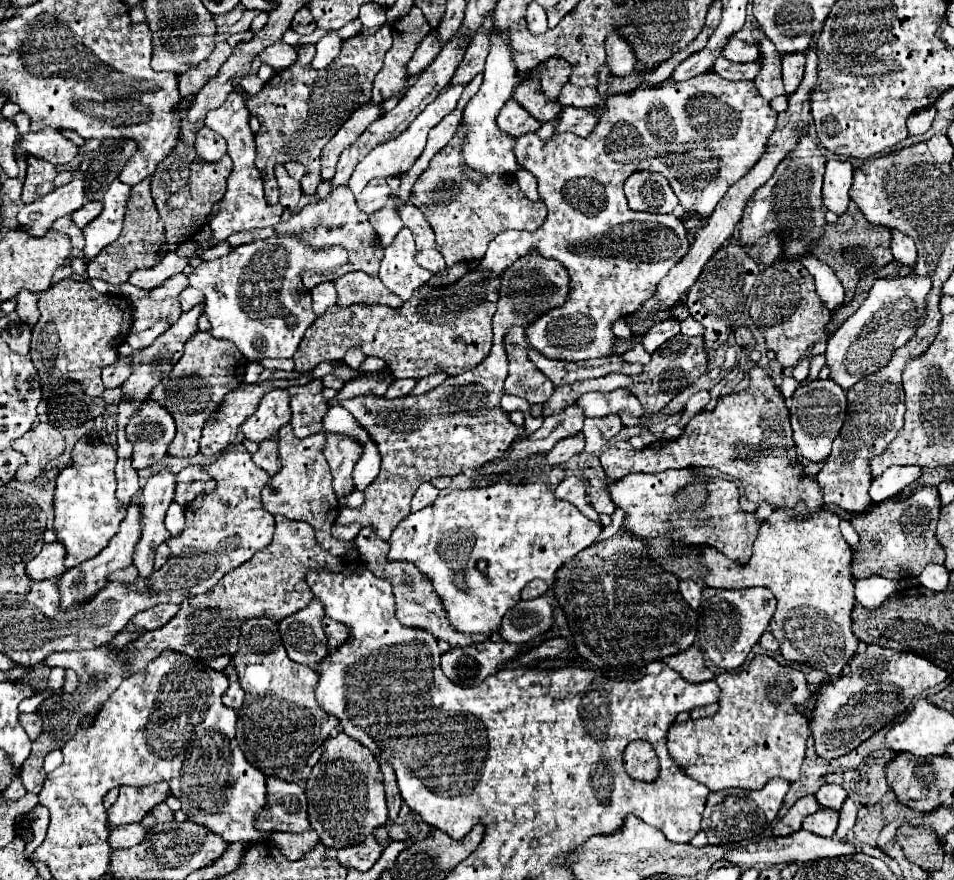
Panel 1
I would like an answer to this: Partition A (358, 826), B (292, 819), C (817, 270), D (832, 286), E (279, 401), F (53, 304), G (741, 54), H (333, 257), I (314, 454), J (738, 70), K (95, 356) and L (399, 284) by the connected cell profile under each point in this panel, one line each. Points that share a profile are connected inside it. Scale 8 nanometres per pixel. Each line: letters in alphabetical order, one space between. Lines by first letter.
A
B
C D
E
F K
G
H
I
J
L

